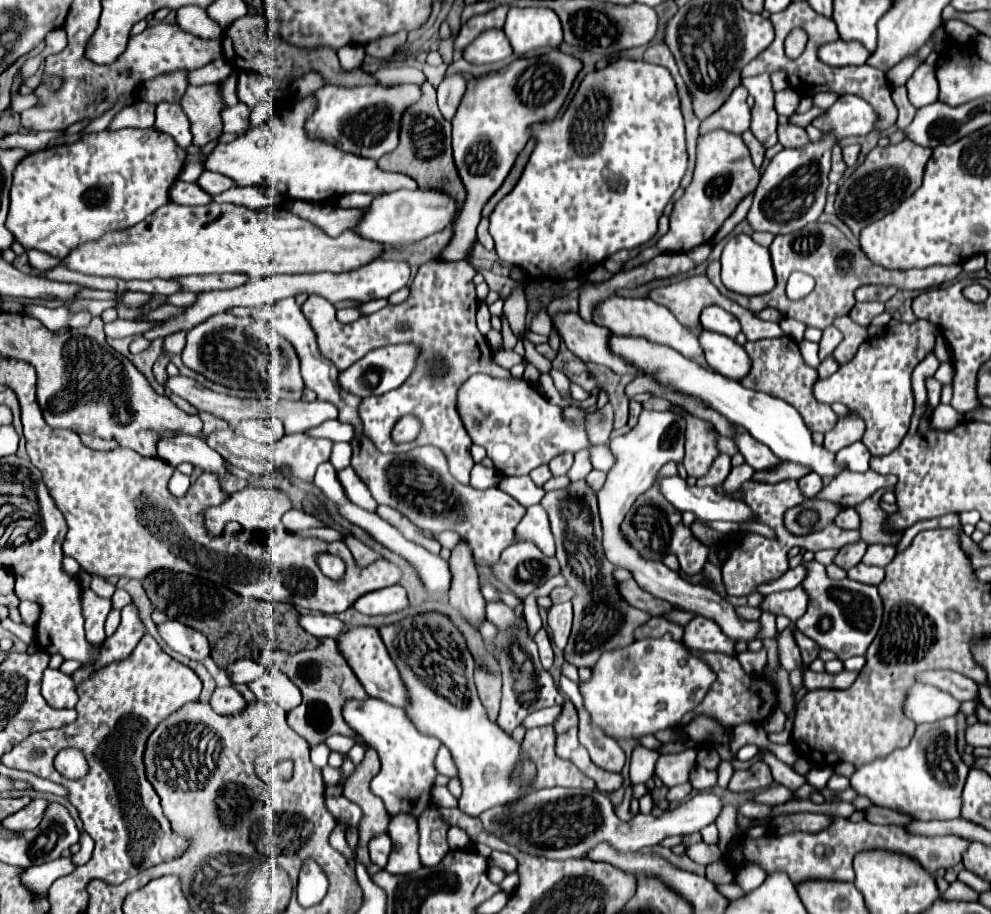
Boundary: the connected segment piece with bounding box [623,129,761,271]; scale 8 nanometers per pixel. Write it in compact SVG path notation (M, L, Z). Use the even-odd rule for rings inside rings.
M723 129L711 131L697 139L697 163L693 181L685 189L683 197L673 203L673 211L669 215L669 231L651 247L641 249L641 253L629 259L623 265L623 271L633 269L651 261L663 253L687 253L697 245L703 245L713 239L723 221L735 211L735 207L755 191L759 183L759 171L755 169L749 149L739 135L727 133Z

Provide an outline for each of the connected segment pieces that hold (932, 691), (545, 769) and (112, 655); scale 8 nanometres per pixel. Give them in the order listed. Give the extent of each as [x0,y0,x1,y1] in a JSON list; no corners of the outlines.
[[903,683,961,723],[523,729,595,789],[95,605,145,669]]

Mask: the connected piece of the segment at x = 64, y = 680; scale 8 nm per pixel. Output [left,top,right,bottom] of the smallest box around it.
[41,669,77,709]

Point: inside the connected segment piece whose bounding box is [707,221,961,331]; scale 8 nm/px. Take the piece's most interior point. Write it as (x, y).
(839, 268)

